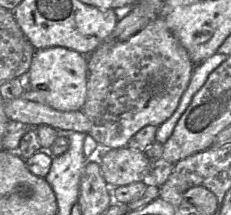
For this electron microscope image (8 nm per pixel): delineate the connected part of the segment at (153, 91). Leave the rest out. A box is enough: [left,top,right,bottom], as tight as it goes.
[82,17,195,149]

